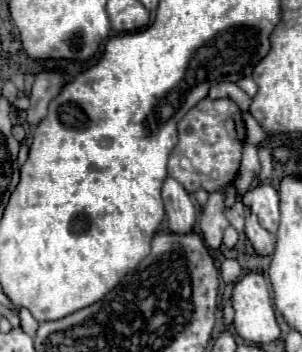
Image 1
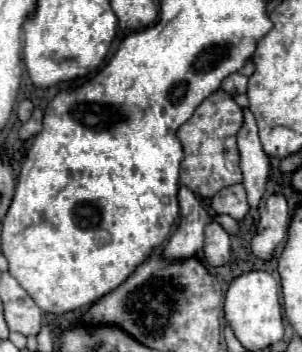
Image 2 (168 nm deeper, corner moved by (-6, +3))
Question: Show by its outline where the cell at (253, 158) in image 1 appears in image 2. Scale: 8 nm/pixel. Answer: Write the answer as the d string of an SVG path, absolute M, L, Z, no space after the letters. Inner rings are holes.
M230 185L220 189L214 197L212 197L212 209L216 213L228 213L230 217L234 217L236 221L240 221L246 213L248 213L248 201L246 201L246 191L244 185Z

